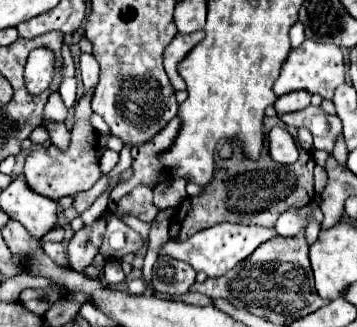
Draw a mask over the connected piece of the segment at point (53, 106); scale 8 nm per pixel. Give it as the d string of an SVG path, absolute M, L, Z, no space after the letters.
M52 92L50 100L48 100L46 108L44 108L44 118L42 118L42 124L40 124L40 126L48 130L48 124L50 124L50 122L60 124L60 122L66 122L66 118L68 118L68 110L66 110L66 106L62 104L60 94L58 94L58 92Z

